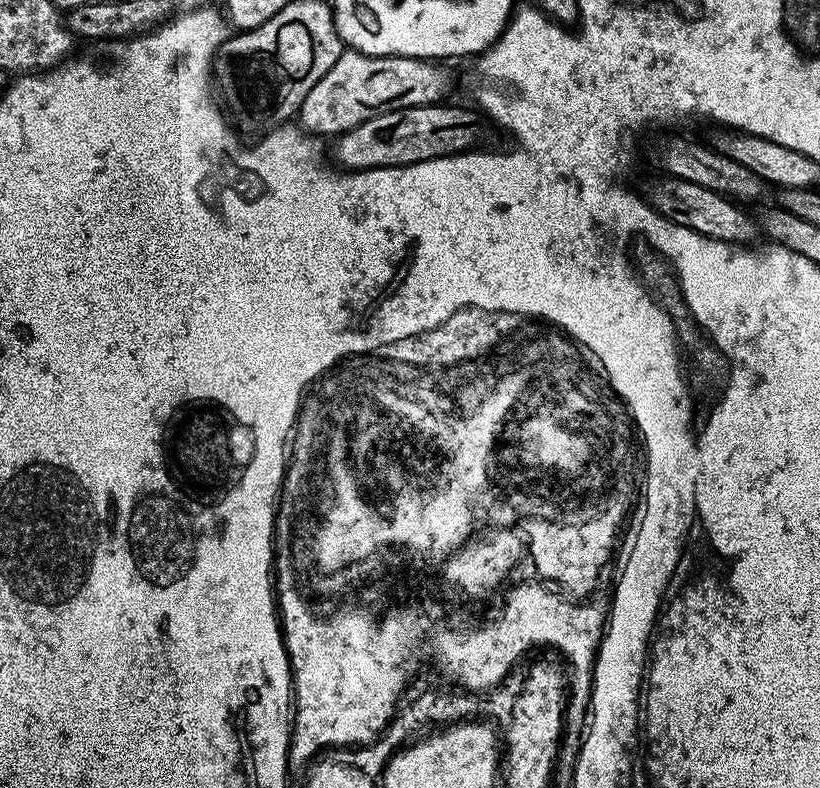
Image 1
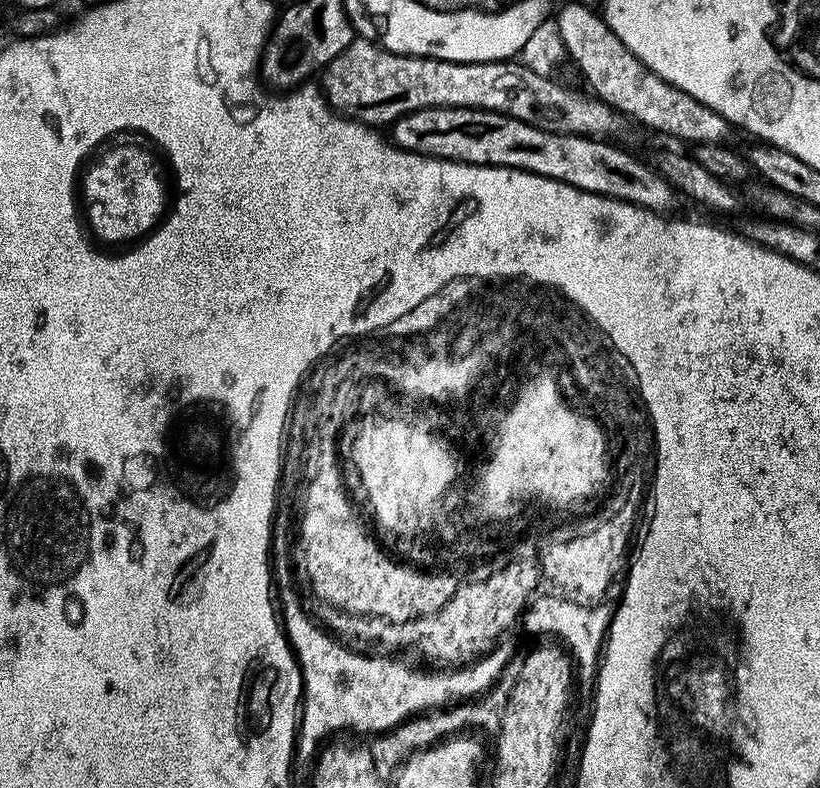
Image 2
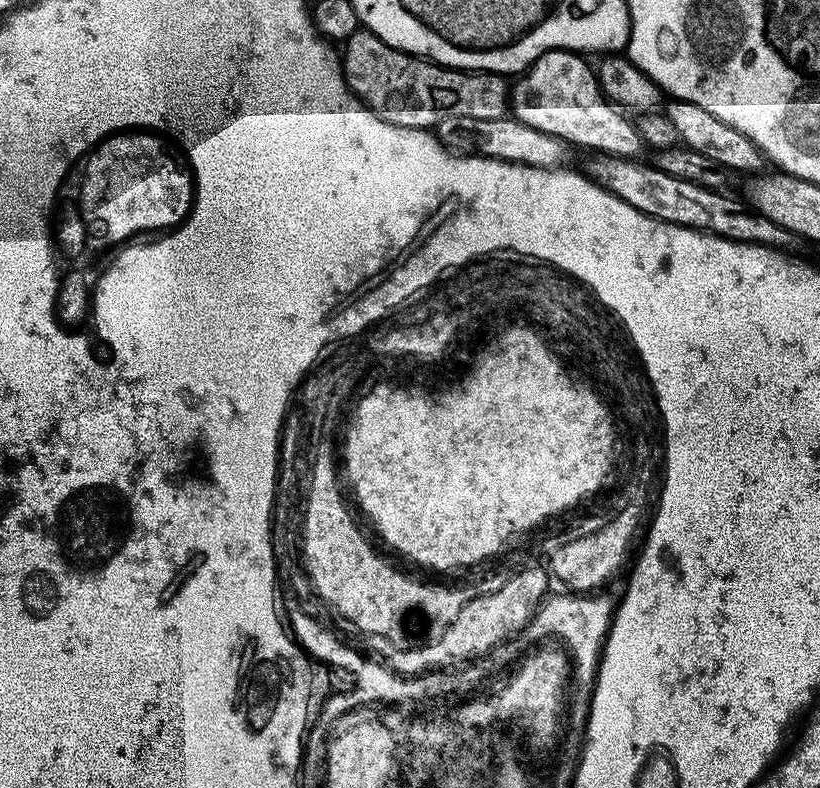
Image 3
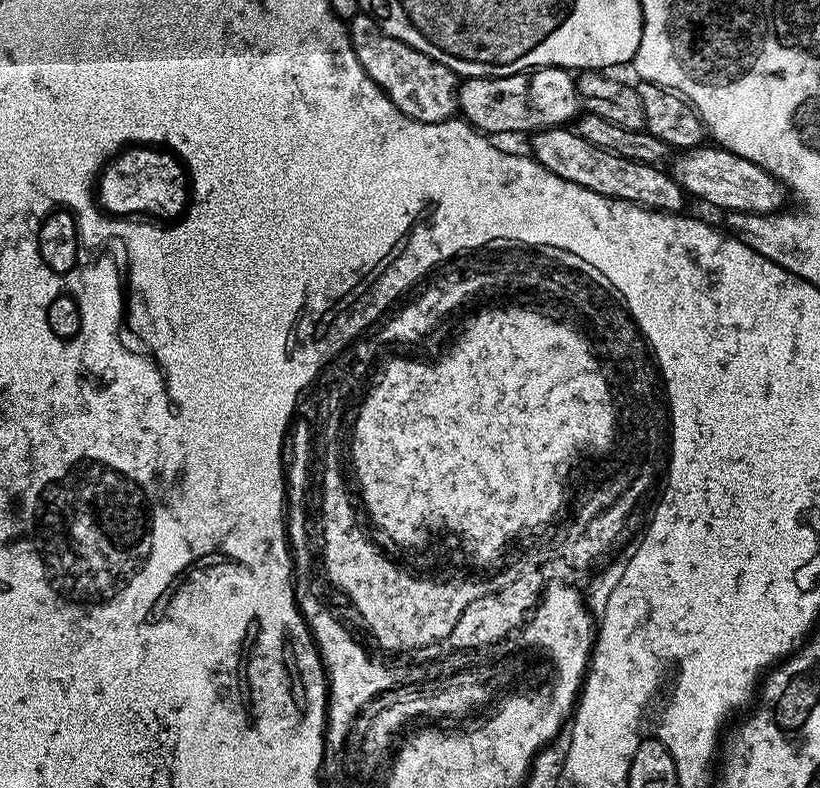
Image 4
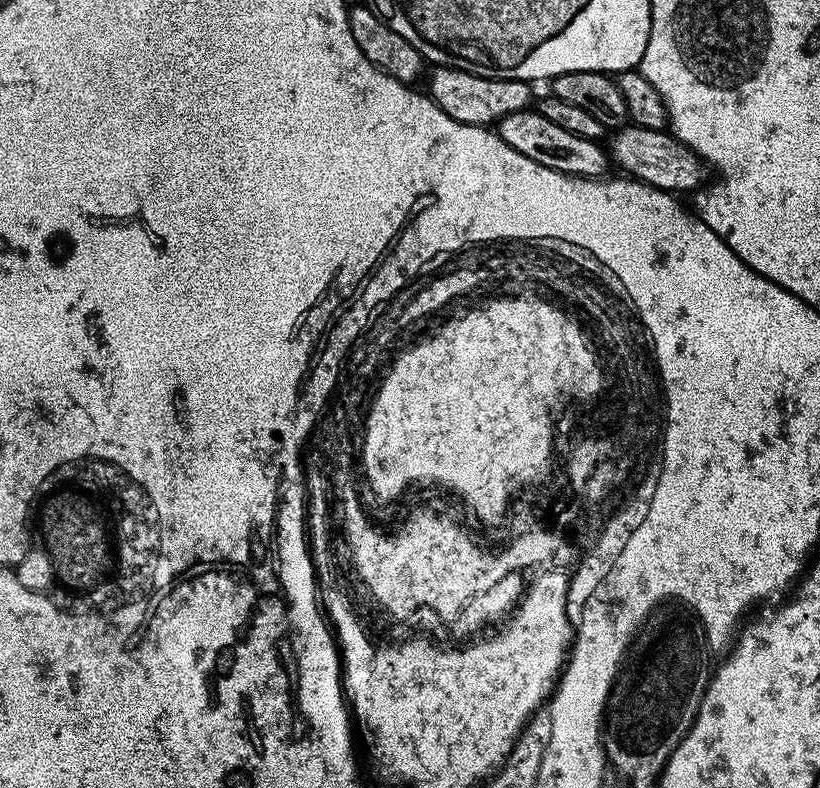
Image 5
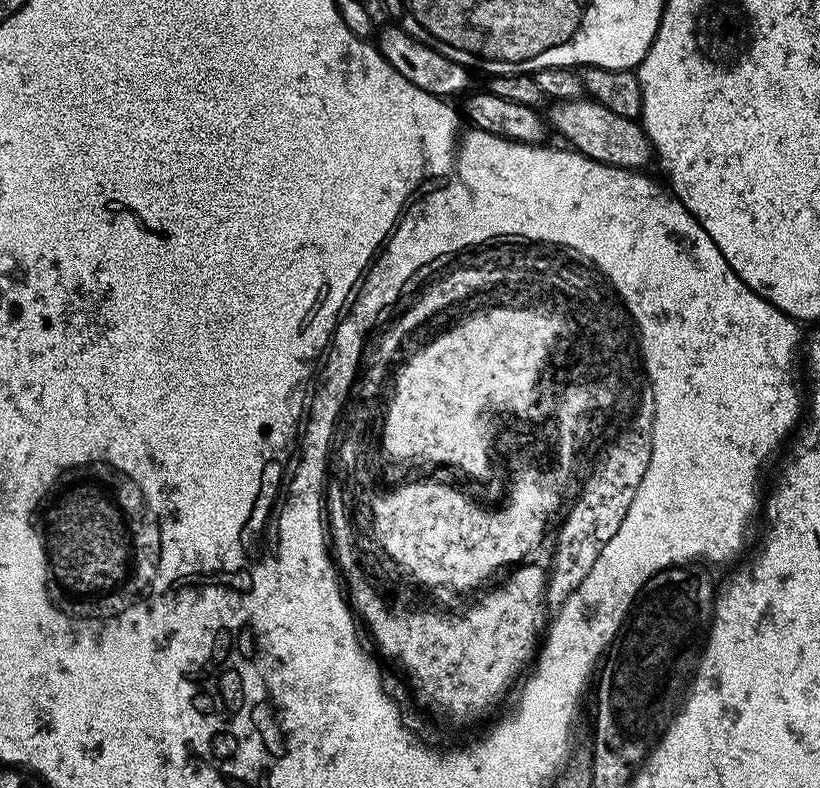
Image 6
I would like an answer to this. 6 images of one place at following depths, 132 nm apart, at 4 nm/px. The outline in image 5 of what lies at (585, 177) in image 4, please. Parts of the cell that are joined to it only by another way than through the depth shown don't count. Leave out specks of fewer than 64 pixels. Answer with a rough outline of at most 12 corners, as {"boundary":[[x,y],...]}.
{"boundary":[[539,110],[506,114],[506,146],[550,170],[600,178],[609,153]]}

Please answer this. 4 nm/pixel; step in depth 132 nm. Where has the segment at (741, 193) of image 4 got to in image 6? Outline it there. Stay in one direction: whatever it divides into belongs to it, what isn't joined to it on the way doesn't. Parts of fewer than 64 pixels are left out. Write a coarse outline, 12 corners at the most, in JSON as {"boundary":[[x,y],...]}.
{"boundary":[[591,98],[551,105],[551,131],[615,168],[647,169],[637,121]]}

